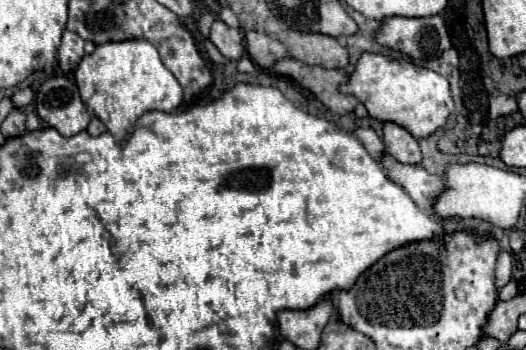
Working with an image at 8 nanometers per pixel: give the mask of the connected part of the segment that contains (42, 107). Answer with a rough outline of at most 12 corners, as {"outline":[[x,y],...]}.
{"outline":[[65,76],[41,84],[37,114],[61,136],[91,120],[77,86]]}

